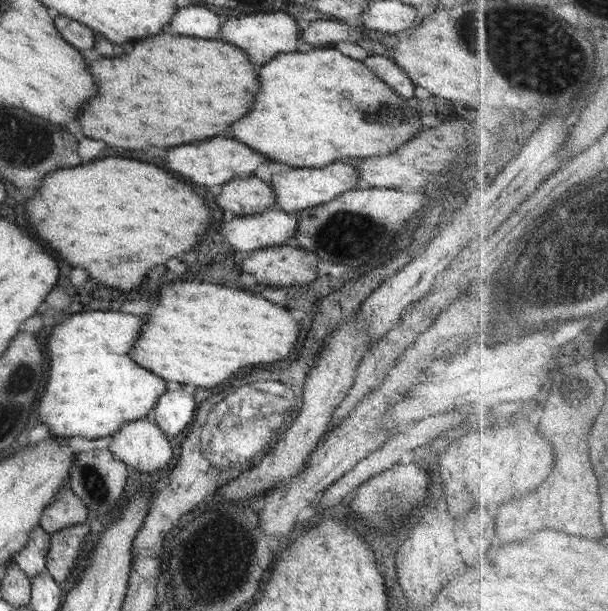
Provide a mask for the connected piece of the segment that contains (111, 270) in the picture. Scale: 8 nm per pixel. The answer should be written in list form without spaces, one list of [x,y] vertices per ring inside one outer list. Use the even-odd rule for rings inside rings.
[[[105,157],[49,173],[25,209],[35,235],[45,241],[63,241],[47,243],[63,261],[85,269],[91,279],[125,291],[135,289],[149,267],[191,249],[211,221],[205,201],[189,185],[157,165],[123,157]],[[45,229],[55,235],[45,237]],[[129,261],[133,269],[123,269]]]

